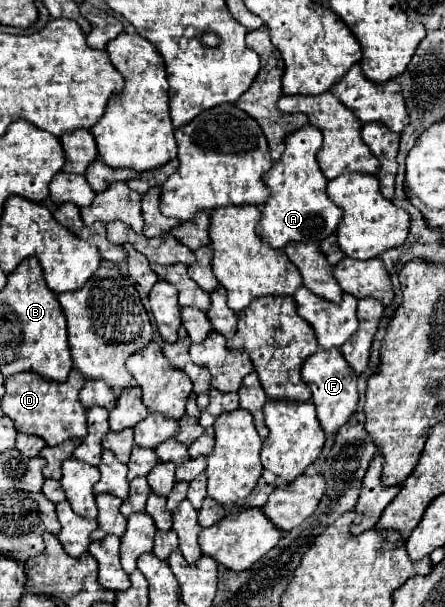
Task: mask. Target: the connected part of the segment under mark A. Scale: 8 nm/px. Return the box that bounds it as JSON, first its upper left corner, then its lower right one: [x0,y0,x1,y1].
[258,126,342,248]

